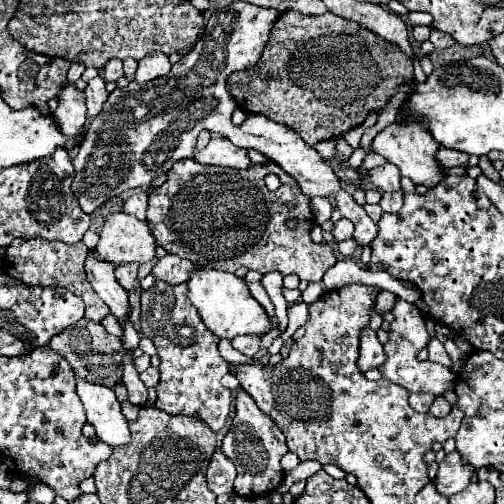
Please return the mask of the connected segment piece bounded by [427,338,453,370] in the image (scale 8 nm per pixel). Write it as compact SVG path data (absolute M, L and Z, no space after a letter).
M431 338L431 340L429 340L429 346L427 346L427 350L429 350L429 360L431 360L431 362L437 362L437 364L443 364L443 366L447 366L447 368L451 370L453 362L451 362L449 354L445 352L443 344L441 344L441 342L437 340L437 338Z

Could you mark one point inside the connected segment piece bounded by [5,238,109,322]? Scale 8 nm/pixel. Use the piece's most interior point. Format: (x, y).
(41, 262)

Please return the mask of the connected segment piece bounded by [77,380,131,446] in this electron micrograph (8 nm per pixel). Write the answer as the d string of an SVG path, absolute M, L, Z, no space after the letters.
M77 380L77 394L85 406L87 422L97 430L97 438L109 446L125 446L131 442L129 422L121 414L121 404L111 388Z

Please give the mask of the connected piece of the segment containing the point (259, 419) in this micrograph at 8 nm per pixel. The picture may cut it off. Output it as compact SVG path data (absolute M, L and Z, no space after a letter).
M241 390L237 394L237 414L233 418L231 430L223 438L221 452L237 468L237 478L235 478L235 494L237 496L255 500L259 496L271 494L283 482L283 468L279 464L279 460L287 454L285 436L279 432L275 422L257 408L253 398L245 390Z

